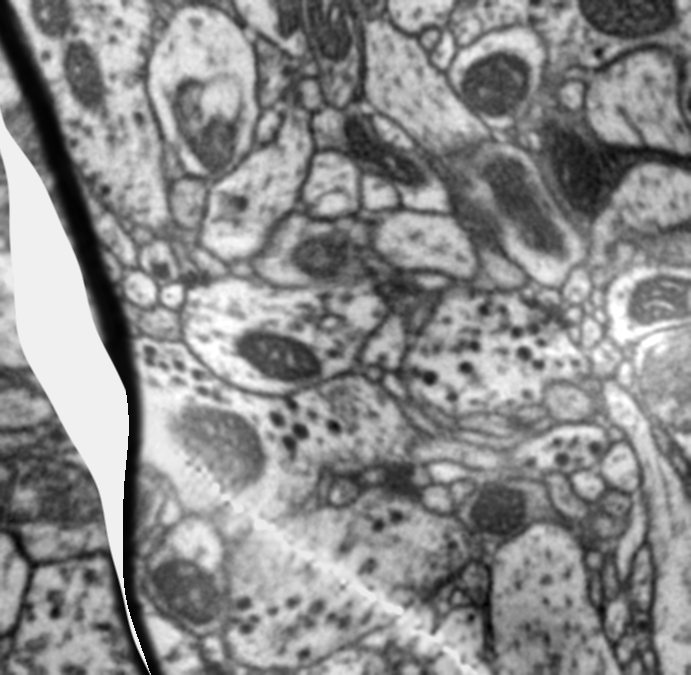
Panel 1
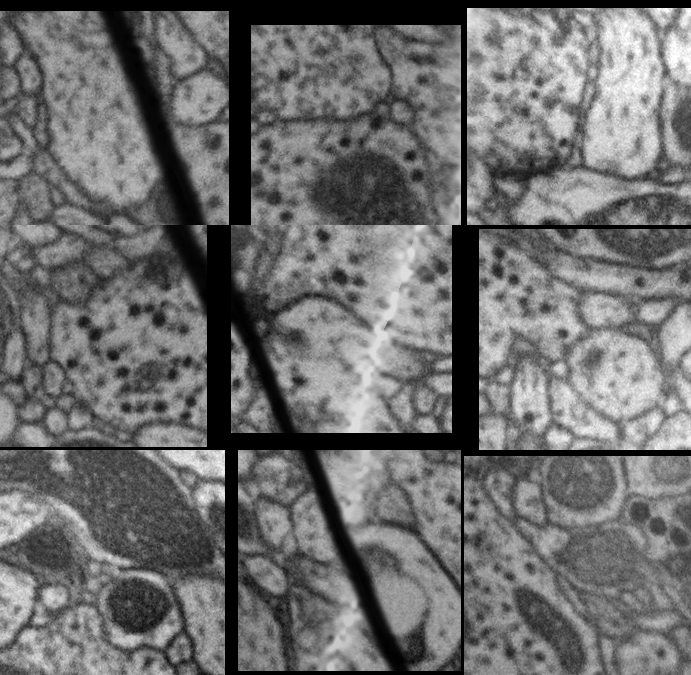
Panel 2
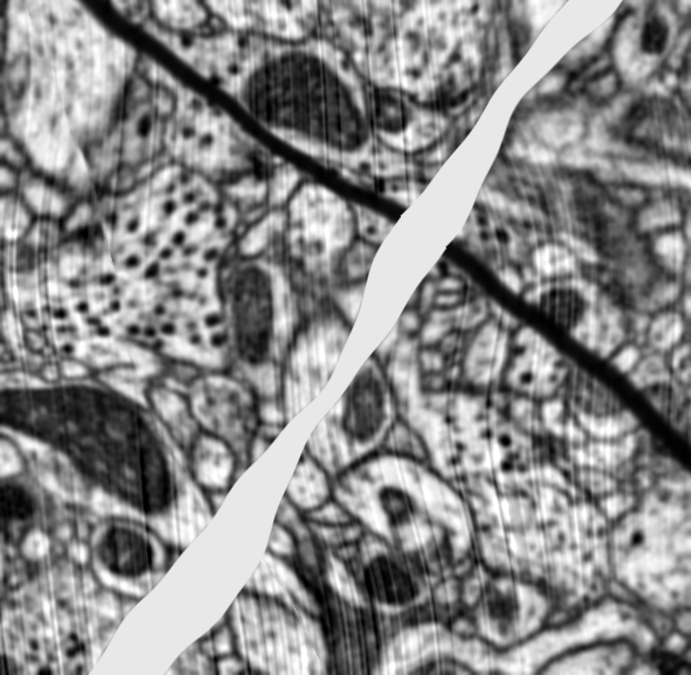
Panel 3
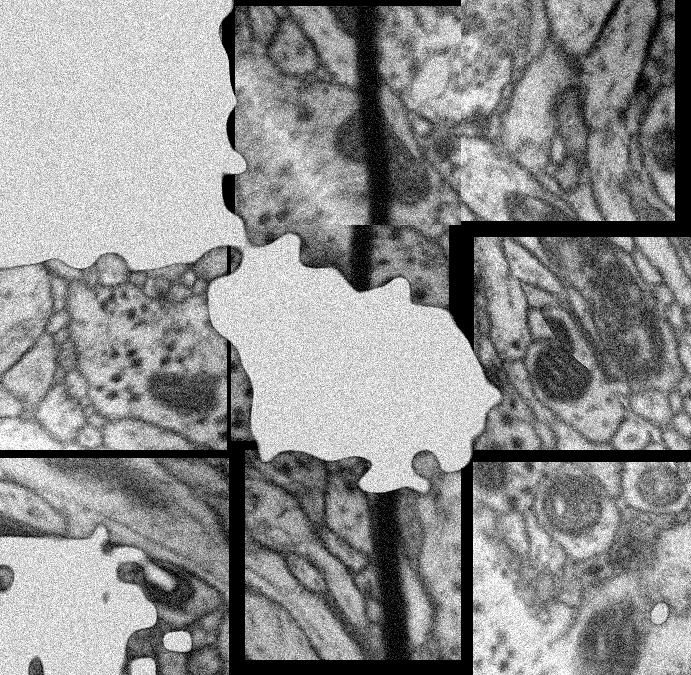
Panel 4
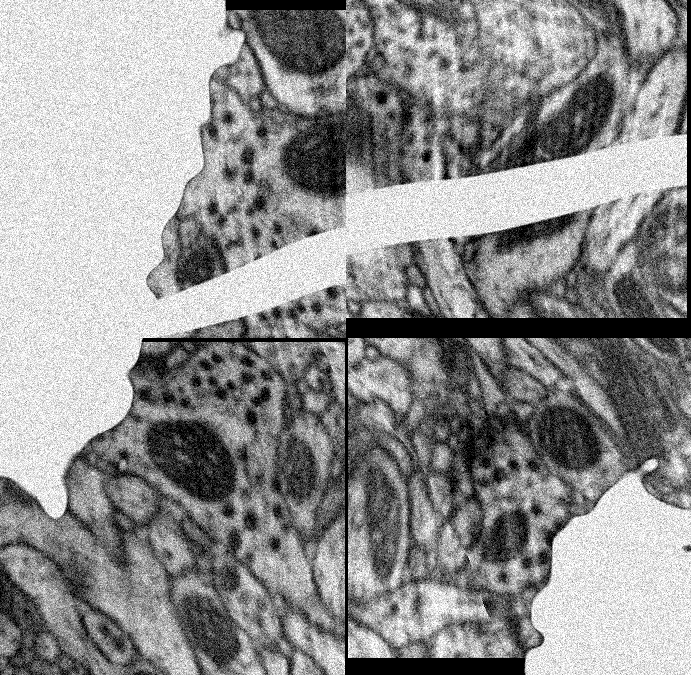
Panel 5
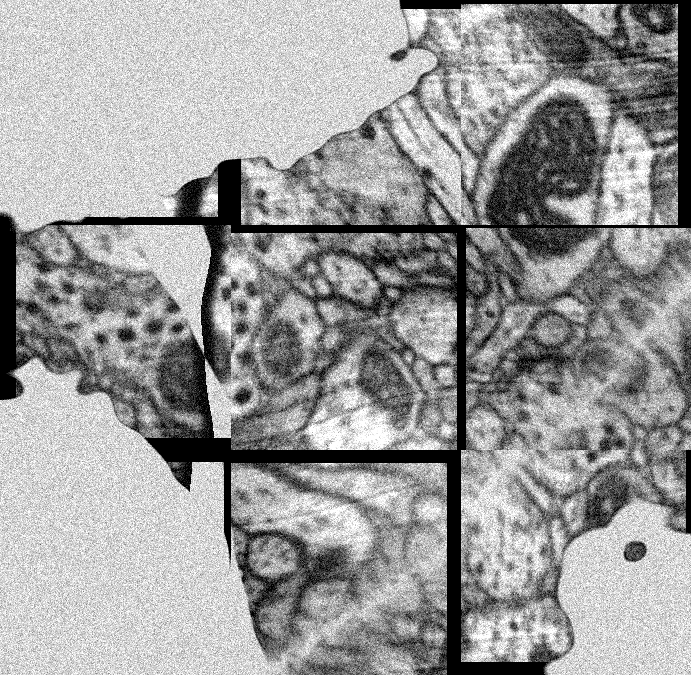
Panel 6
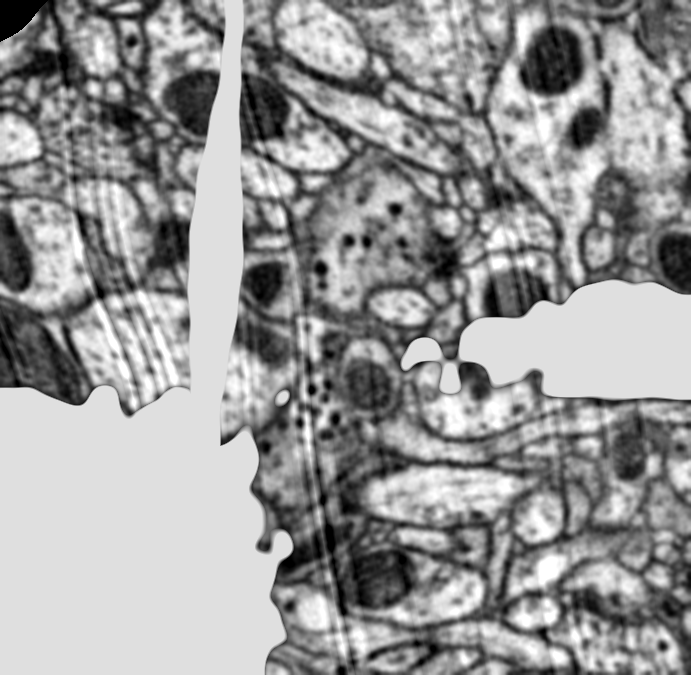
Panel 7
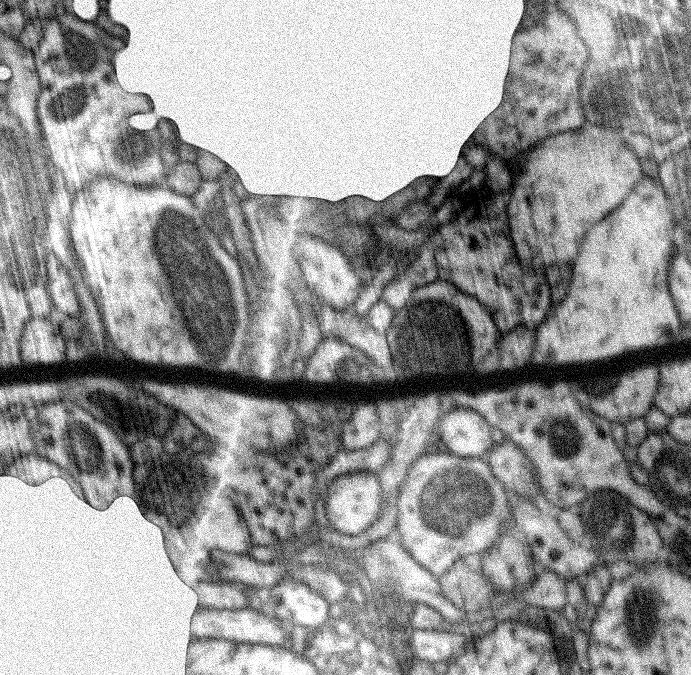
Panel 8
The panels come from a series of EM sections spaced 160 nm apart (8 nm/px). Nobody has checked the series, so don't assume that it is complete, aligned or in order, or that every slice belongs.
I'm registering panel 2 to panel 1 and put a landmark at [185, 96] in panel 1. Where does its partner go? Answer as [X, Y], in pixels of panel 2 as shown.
[428, 603]

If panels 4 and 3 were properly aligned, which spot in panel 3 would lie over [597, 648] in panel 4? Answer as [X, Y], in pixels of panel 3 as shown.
[636, 529]

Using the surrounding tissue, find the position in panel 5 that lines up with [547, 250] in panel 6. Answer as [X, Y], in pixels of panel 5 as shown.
[506, 298]

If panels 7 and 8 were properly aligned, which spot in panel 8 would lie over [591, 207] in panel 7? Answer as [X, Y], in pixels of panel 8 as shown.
[544, 300]

